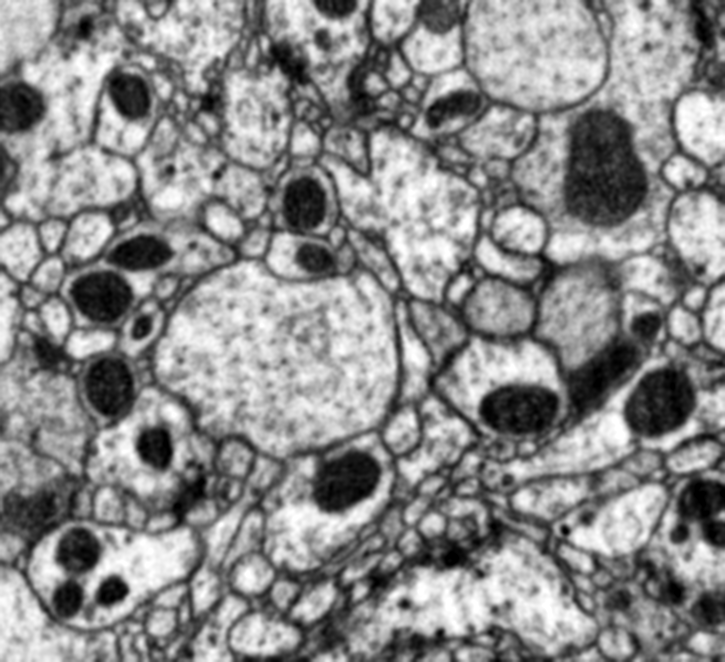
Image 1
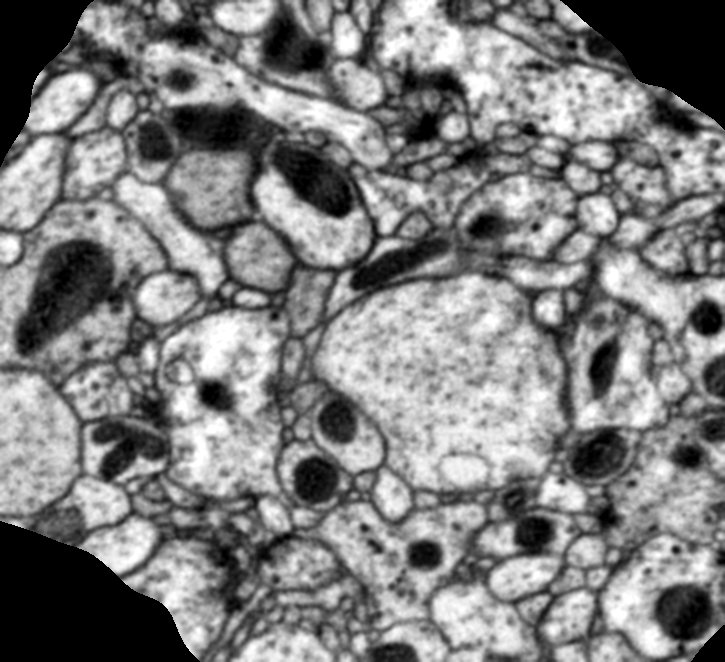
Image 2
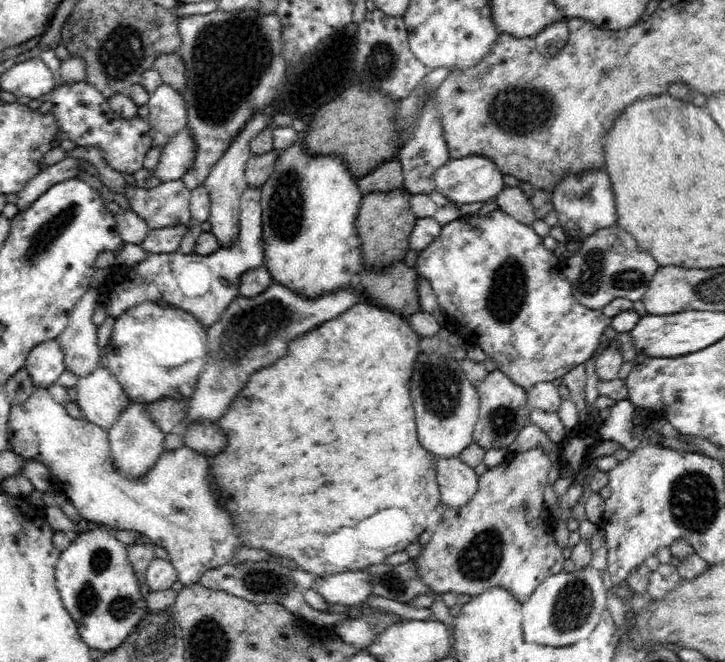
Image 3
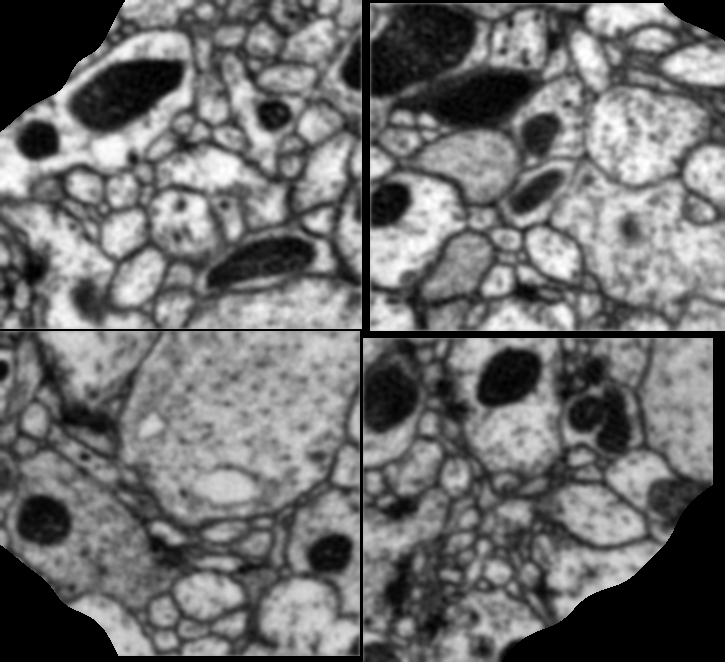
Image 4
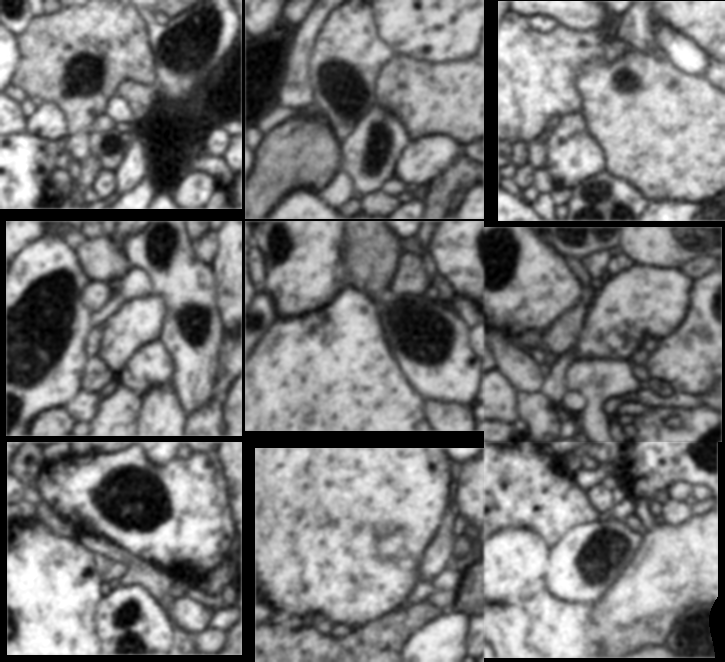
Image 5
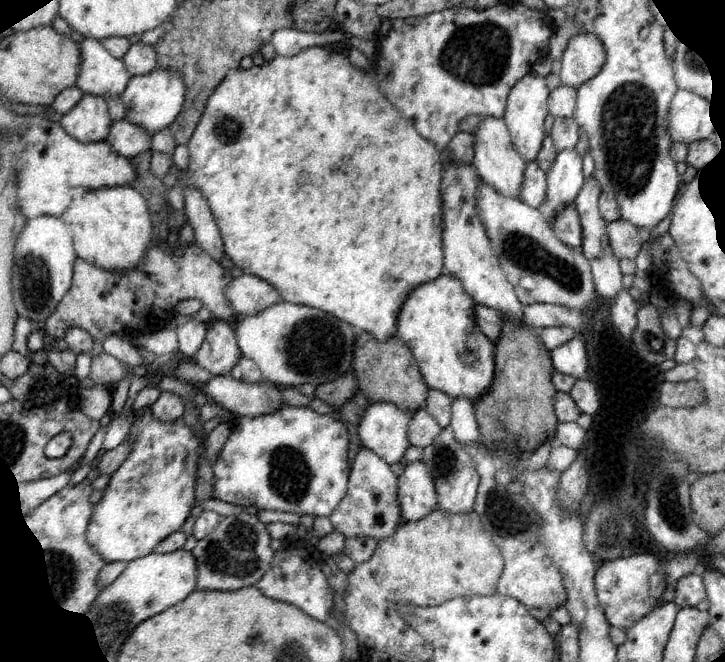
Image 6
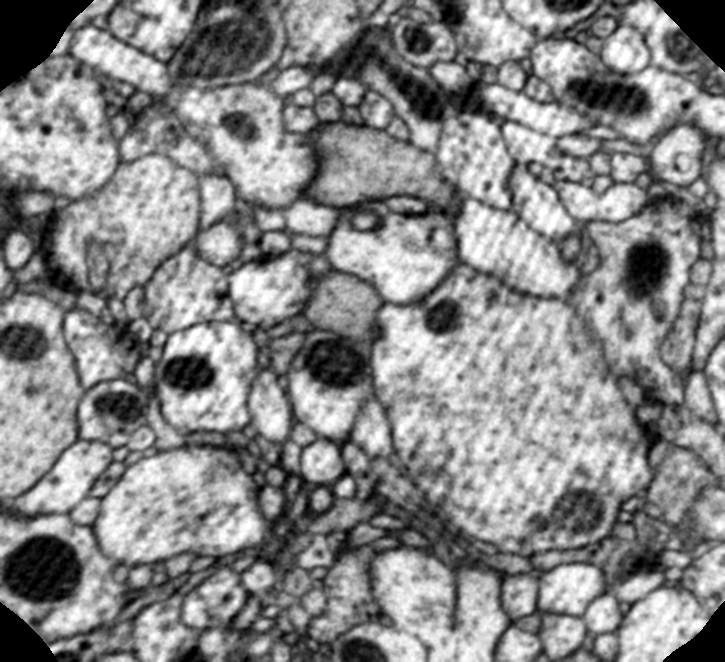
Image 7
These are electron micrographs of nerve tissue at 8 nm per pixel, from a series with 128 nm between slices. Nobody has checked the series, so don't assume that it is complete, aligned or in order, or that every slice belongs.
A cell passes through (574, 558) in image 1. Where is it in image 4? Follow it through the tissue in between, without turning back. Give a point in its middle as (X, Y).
(311, 46)

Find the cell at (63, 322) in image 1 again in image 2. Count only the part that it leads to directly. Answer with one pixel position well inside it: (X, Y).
(588, 553)

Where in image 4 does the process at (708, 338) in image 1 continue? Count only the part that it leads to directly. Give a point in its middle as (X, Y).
(715, 63)

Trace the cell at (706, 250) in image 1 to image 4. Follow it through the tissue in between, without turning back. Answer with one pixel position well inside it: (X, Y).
(707, 174)

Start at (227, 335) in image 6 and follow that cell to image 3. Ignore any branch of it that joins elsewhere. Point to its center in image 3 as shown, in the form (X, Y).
(503, 412)

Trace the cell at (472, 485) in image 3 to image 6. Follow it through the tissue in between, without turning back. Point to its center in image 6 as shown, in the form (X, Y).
(249, 294)

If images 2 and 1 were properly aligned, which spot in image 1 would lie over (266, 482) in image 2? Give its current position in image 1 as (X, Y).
(331, 168)

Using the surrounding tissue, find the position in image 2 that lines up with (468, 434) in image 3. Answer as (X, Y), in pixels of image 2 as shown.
(344, 465)

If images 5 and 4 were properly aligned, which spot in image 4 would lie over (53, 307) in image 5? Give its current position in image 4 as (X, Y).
(138, 93)

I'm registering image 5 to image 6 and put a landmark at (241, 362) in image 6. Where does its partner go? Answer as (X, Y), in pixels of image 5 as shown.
(483, 356)

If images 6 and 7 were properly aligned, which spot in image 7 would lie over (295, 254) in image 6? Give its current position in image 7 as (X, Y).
(423, 421)

